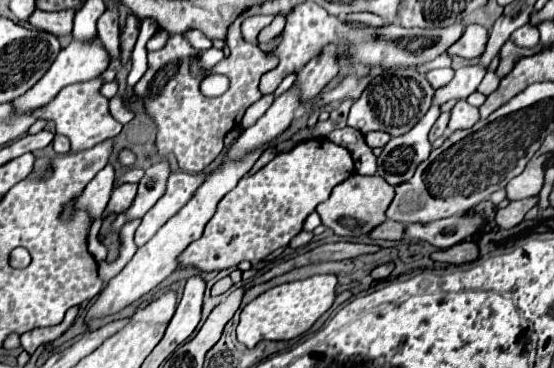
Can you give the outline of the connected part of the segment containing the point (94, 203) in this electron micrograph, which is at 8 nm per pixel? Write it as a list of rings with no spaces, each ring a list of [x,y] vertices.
[[[107,164],[85,188],[85,194],[81,194],[81,200],[77,200],[77,208],[89,208],[93,212],[93,220],[101,218],[105,204],[109,202],[111,190],[113,190],[115,170],[111,164]]]

